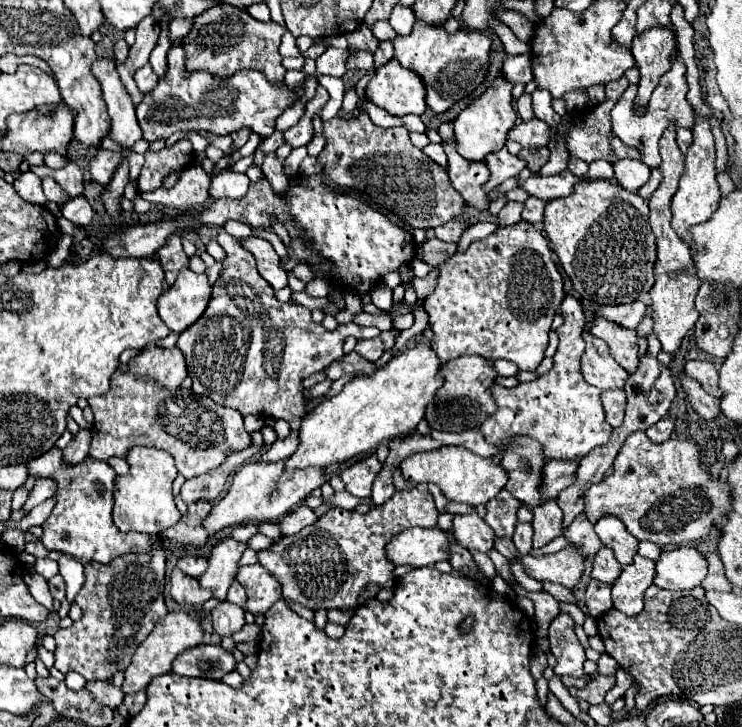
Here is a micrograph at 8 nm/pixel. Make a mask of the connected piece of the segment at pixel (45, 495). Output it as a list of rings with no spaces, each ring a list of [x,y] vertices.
[[[48,478],[36,480],[36,486],[34,486],[34,490],[30,492],[30,496],[28,496],[28,500],[26,500],[26,504],[24,504],[22,510],[24,510],[24,512],[30,512],[36,504],[52,498],[54,492],[56,492],[56,484],[54,484],[52,480],[48,480]]]

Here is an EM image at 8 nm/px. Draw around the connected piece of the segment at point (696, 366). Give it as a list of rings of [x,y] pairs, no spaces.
[[[690,360],[690,362],[686,362],[684,370],[686,370],[688,376],[696,378],[710,396],[714,396],[714,398],[720,396],[720,392],[718,392],[718,370],[716,370],[714,362],[710,362],[710,360]]]

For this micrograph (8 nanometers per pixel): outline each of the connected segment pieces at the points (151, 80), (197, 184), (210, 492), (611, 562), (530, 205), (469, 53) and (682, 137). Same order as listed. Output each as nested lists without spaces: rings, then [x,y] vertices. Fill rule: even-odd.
[[[150,64],[138,68],[138,72],[134,74],[134,80],[136,80],[136,86],[138,86],[138,90],[140,90],[142,94],[152,92],[152,90],[156,88],[156,84],[158,84],[158,76],[154,74],[154,70],[152,70]]]
[[[192,164],[188,168],[182,170],[180,174],[180,180],[164,190],[164,188],[158,188],[154,192],[140,192],[140,196],[144,196],[144,200],[148,202],[160,202],[172,210],[178,210],[178,212],[194,212],[192,208],[200,208],[206,204],[208,200],[208,188],[210,188],[210,176],[202,170],[200,164]]]
[[[250,446],[242,452],[234,452],[230,454],[224,464],[220,464],[216,470],[210,470],[198,478],[190,478],[182,484],[182,500],[186,504],[198,502],[198,500],[206,500],[206,502],[214,502],[220,492],[224,490],[224,484],[228,480],[228,476],[232,474],[232,470],[236,470],[238,466],[242,466],[244,462],[248,462],[252,456],[256,456],[260,452],[260,446]]]
[[[602,546],[596,554],[594,554],[594,562],[592,562],[592,578],[600,580],[600,582],[608,582],[614,584],[614,580],[618,578],[618,572],[622,570],[622,566],[616,562],[614,554],[610,552],[608,546]]]
[[[528,198],[524,202],[524,210],[522,210],[522,220],[528,220],[530,224],[534,222],[536,226],[542,224],[542,212],[544,212],[544,200],[534,200],[534,198]]]
[[[416,22],[408,36],[396,36],[394,58],[406,66],[416,68],[416,72],[426,80],[426,104],[434,112],[448,110],[456,100],[468,96],[488,72],[488,52],[492,38],[484,32],[458,30],[456,34],[446,34],[444,26],[430,26]]]
[[[676,128],[676,142],[678,142],[680,150],[686,152],[690,142],[692,142],[692,132],[688,128]]]

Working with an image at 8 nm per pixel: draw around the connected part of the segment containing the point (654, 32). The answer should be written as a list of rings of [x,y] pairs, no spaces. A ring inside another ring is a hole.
[[[650,28],[642,36],[634,38],[630,52],[640,70],[634,110],[646,108],[646,102],[658,86],[660,76],[670,70],[670,56],[674,54],[676,46],[678,44],[672,28]]]

